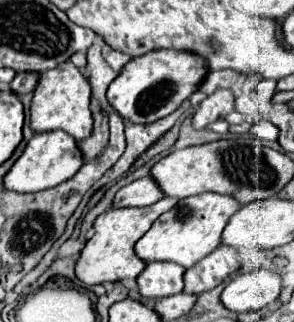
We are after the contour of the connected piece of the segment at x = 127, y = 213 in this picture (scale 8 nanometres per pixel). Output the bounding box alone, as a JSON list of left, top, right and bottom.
[76,198,178,284]

